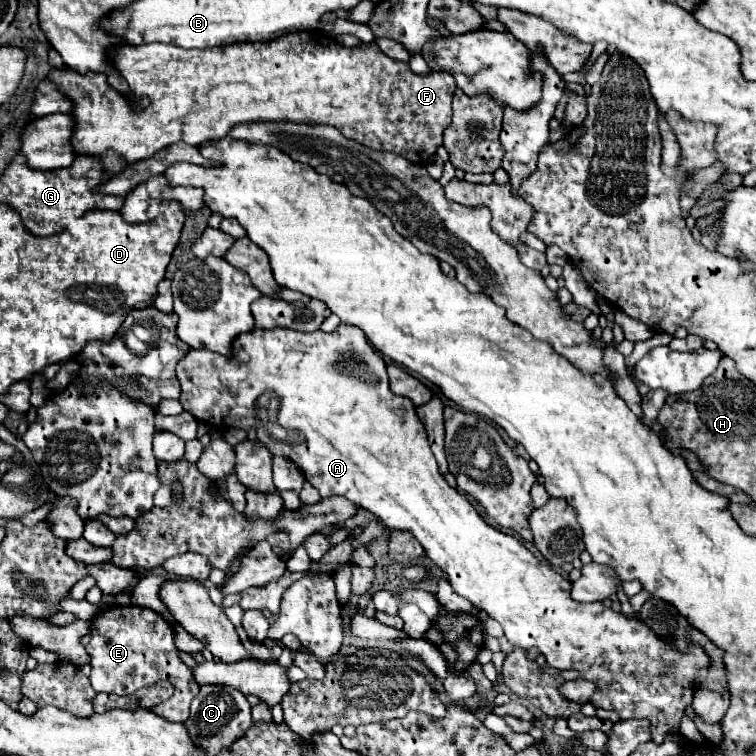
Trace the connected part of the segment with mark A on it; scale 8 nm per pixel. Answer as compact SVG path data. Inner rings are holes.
M341 324L339 330L335 332L323 332L323 330L317 330L317 332L309 332L309 334L303 334L303 332L297 332L297 330L285 330L285 328L277 328L277 330L251 330L251 332L245 332L245 334L239 334L233 342L233 352L231 356L223 356L223 354L217 354L217 352L209 352L209 350L189 350L181 362L177 362L177 378L181 382L181 406L183 410L187 410L189 414L193 414L199 422L205 422L209 428L213 430L221 430L223 424L225 424L225 430L231 430L231 428L241 428L241 430L255 430L257 432L257 438L263 446L267 446L267 450L273 454L273 456L283 456L283 458L289 458L291 462L295 462L301 472L305 474L307 482L311 482L323 498L331 498L331 496L343 496L347 500L351 500L353 504L357 504L359 508L363 510L369 510L371 514L375 514L387 528L393 528L393 530L407 530L411 532L417 542L423 546L425 554L443 570L447 572L449 576L449 584L453 586L453 590L467 598L469 602L473 602L477 608L485 610L493 620L497 620L503 630L505 630L505 636L507 640L513 644L513 646L519 646L519 648L537 648L541 654L545 654L547 658L547 664L553 666L553 668L559 668L559 670L577 670L583 674L583 678L591 680L597 684L599 692L593 694L593 704L597 708L605 708L605 710L613 710L617 712L623 720L625 718L647 718L651 722L651 732L653 732L653 740L655 742L663 742L663 738L671 732L671 730L677 730L679 728L679 720L685 712L685 708L691 704L691 698L693 698L693 690L707 678L705 676L705 668L709 664L709 658L707 654L701 650L701 648L691 648L689 652L677 652L673 648L669 648L665 642L661 642L643 622L639 620L627 620L621 612L613 612L611 608L603 608L601 602L593 602L593 604L583 604L583 602L575 602L571 598L571 584L569 580L565 578L555 578L559 576L559 572L555 572L553 568L541 564L515 536L509 536L493 526L489 526L481 514L475 510L475 506L467 500L465 494L461 494L459 490L451 488L445 478L441 476L441 472L437 470L437 462L429 450L429 442L425 438L425 426L421 426L421 420L417 418L417 412L415 412L415 406L413 402L409 402L409 398L405 396L397 396L389 390L389 382L387 382L387 372L385 372L385 362L383 358L373 350L371 346L371 354L369 354L369 342L363 334L363 330L357 330L355 326L347 326L347 324ZM349 354L355 354L355 358L363 358L365 356L365 366L369 368L371 366L371 376L375 376L375 380L363 380L359 378L357 374L347 374L341 370L341 364L347 362L347 356Z

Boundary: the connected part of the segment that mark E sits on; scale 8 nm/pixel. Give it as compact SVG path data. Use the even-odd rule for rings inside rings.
M133 604L103 606L91 620L91 642L87 644L87 654L91 656L91 686L95 692L131 696L139 688L147 688L159 680L169 680L175 686L175 694L169 700L173 704L161 704L155 710L159 710L159 716L165 720L185 722L189 718L189 704L195 698L199 684L195 682L191 668L179 658L173 638L173 626L151 608Z

